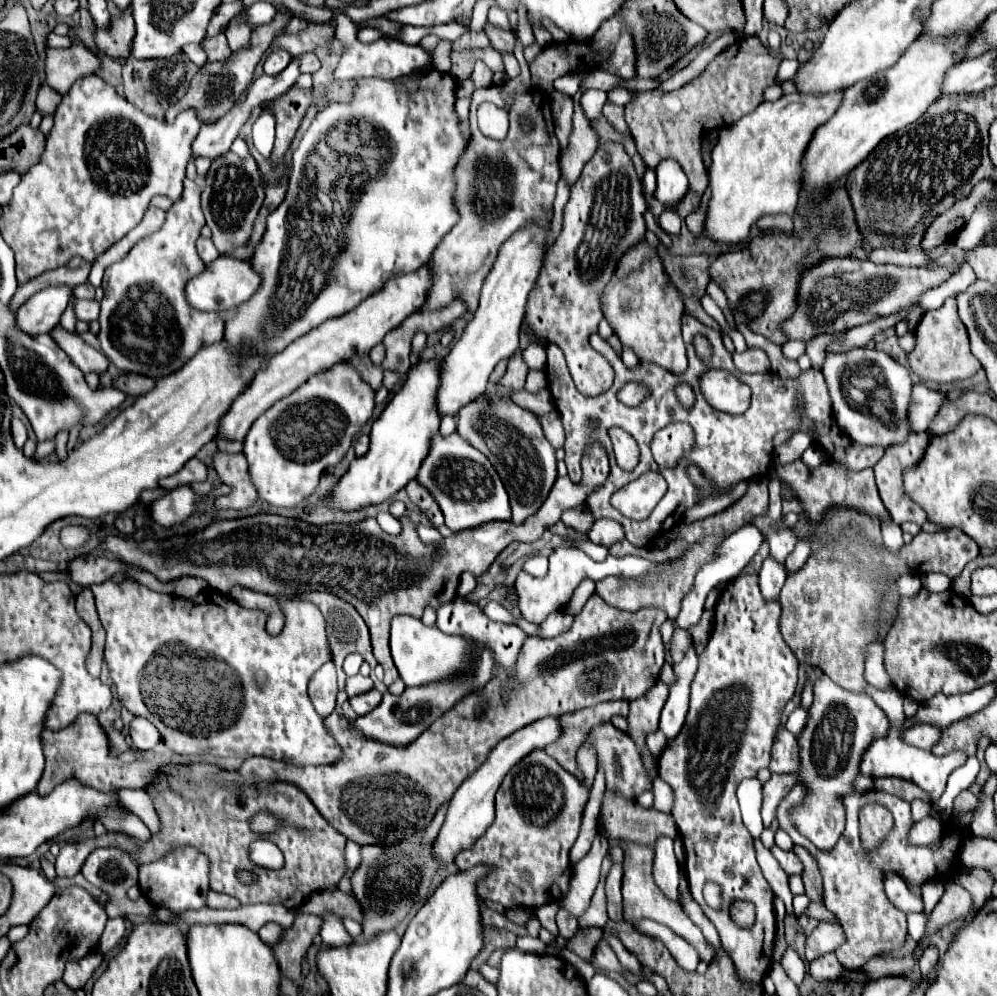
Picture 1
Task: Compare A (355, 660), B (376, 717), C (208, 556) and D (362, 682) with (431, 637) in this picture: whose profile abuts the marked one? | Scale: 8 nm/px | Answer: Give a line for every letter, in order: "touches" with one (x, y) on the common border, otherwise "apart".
A: apart
B: touches (450, 678)
C: touches (389, 639)
D: apart

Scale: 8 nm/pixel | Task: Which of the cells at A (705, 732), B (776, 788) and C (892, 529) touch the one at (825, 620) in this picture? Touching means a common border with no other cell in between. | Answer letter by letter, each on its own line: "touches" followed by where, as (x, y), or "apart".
A: touches (782, 635)
B: touches (840, 686)
C: touches (891, 550)

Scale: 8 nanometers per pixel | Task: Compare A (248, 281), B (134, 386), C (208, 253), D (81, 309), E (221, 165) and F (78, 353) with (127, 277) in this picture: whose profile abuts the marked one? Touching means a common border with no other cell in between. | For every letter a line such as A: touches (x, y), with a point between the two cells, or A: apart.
A: touches (193, 306)
B: touches (140, 373)
C: touches (198, 253)
D: touches (99, 310)
E: touches (201, 206)
F: touches (105, 355)

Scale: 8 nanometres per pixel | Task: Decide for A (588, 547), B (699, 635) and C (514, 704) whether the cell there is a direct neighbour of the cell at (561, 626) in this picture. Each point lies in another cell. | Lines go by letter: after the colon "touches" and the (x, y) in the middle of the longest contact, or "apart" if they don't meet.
A: apart
B: apart
C: touches (560, 633)

